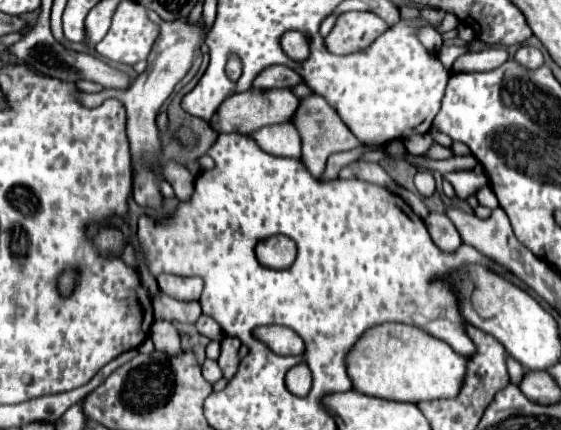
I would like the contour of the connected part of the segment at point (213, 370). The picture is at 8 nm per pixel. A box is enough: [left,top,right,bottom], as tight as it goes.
[202,361,222,383]

